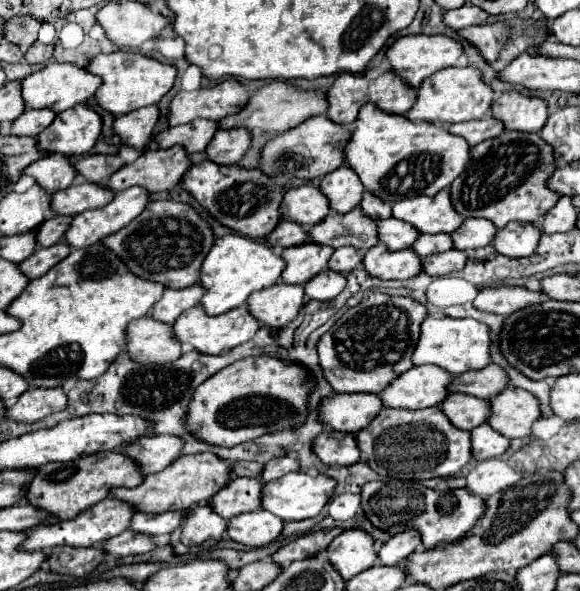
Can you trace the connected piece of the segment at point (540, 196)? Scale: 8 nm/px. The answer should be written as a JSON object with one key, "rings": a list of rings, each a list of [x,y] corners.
{"rings":[[[502,132],[500,136],[484,140],[470,148],[470,160],[468,160],[462,176],[458,176],[458,180],[454,180],[450,184],[452,206],[464,218],[486,218],[496,228],[504,228],[508,222],[536,224],[550,210],[550,206],[554,206],[560,200],[560,196],[556,192],[548,192],[548,188],[546,188],[546,180],[550,178],[550,172],[554,172],[554,168],[556,168],[556,164],[554,164],[550,146],[546,146],[538,134]]]}

